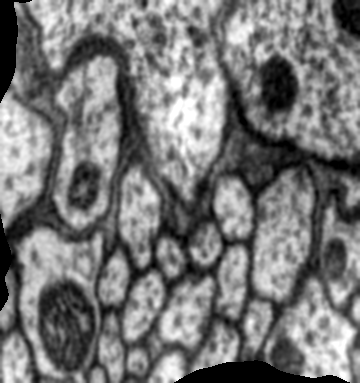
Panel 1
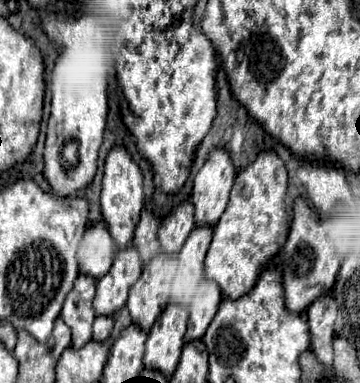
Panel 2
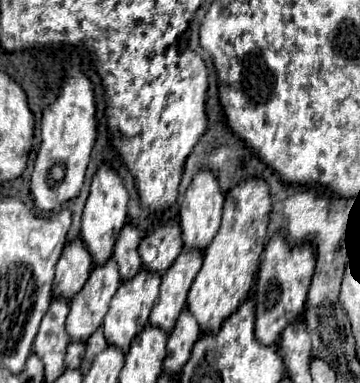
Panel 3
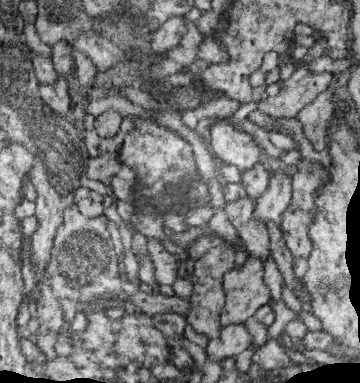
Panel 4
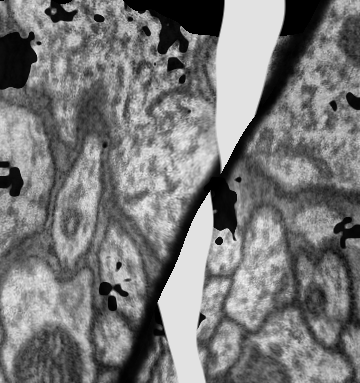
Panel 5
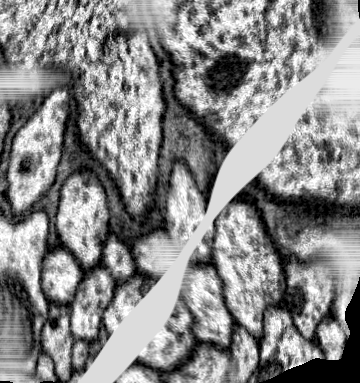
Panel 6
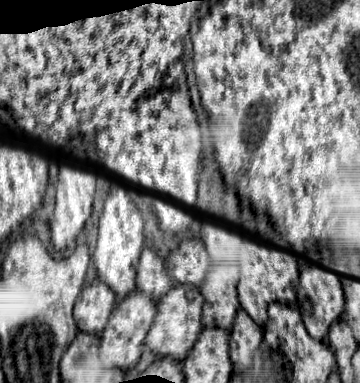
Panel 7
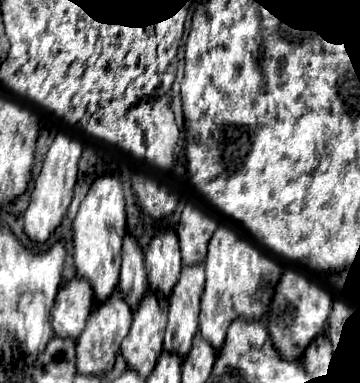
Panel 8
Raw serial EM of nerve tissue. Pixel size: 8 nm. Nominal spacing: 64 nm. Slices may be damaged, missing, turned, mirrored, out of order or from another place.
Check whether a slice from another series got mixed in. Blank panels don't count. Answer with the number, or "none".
4

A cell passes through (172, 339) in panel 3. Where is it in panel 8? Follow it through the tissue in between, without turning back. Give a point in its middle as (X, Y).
(196, 368)

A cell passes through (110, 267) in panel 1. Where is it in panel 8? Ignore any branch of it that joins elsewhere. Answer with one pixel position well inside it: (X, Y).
(74, 303)

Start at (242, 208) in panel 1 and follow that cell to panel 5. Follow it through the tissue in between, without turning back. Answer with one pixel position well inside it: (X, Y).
(223, 252)

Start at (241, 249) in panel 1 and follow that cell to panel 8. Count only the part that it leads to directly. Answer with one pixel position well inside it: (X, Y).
(184, 310)

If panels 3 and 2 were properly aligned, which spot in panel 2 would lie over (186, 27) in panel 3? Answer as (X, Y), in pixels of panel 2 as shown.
(186, 7)

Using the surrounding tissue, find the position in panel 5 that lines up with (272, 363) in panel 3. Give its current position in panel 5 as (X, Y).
(336, 363)

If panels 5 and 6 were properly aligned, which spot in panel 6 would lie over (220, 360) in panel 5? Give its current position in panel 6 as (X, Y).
(240, 369)

